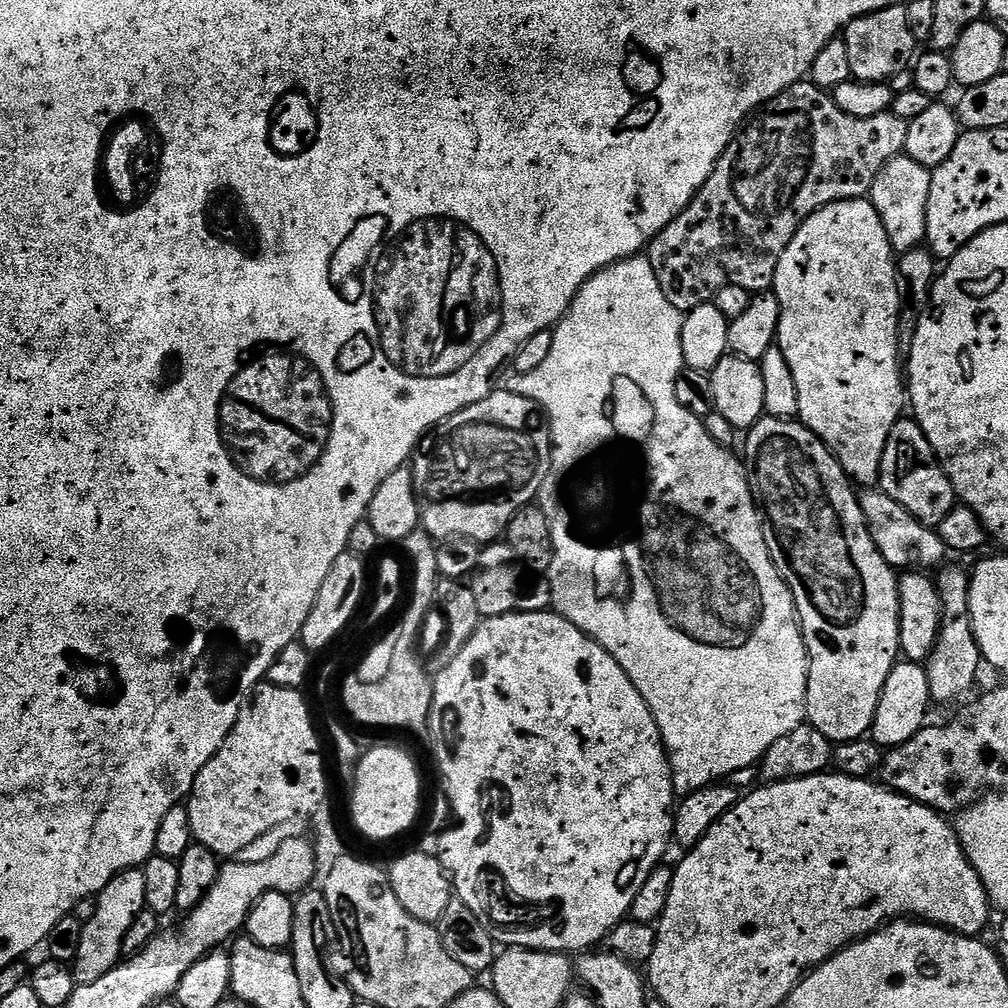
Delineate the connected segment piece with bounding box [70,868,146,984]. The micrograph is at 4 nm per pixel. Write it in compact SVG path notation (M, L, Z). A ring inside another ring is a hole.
M127 868L119 872L95 897L96 909L90 919L83 921L78 950L70 961L72 976L77 984L89 984L102 974L106 974L114 965L119 964L125 951L124 939L136 915L145 911L146 878L140 868Z

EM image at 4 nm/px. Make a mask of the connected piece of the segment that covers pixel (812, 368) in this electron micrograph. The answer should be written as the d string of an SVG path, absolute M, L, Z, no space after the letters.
M868 198L859 200L838 200L834 204L828 204L825 208L819 208L809 220L794 234L790 246L782 254L778 262L778 270L774 274L774 282L771 291L775 292L780 307L780 321L778 322L778 334L776 344L786 354L786 362L790 362L790 370L794 374L794 382L798 386L798 406L800 411L798 419L801 424L819 436L821 442L827 448L831 448L836 455L844 471L857 485L872 486L880 479L880 467L882 466L882 454L886 450L886 442L890 438L890 430L902 418L906 408L906 376L902 371L902 357L900 355L900 343L898 342L898 326L900 325L900 310L902 307L902 285L898 275L898 256L893 251L891 240L888 237L883 218Z

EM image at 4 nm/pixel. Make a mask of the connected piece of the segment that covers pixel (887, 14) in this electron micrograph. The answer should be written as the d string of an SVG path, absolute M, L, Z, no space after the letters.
M893 2L890 7L869 16L857 16L844 29L842 39L846 42L853 77L869 84L891 81L913 63L918 48L918 41L910 34L910 26L906 26L906 7L900 2Z

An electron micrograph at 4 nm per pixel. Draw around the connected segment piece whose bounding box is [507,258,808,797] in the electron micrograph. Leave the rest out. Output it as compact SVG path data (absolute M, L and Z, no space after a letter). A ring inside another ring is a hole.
M629 258L620 260L612 267L597 272L595 276L589 278L588 283L581 286L579 294L572 300L571 308L560 319L559 324L555 325L554 335L556 340L550 346L550 358L546 358L546 362L542 362L542 366L538 366L538 370L512 374L507 387L523 396L531 396L534 402L546 406L548 426L552 429L554 437L554 466L549 467L548 476L544 479L544 485L540 488L538 507L546 514L553 541L568 544L568 552L553 551L552 564L548 567L546 573L549 582L552 583L552 608L559 615L565 616L571 624L582 629L594 642L598 642L616 659L618 666L622 666L622 670L626 670L630 682L634 682L634 686L648 704L648 709L651 710L654 722L660 731L660 737L664 739L664 747L668 749L668 761L672 767L672 781L677 793L681 797L686 797L694 790L707 788L709 784L719 781L721 778L731 777L733 772L759 765L760 761L764 759L766 750L770 750L770 746L774 746L774 742L778 742L778 738L782 738L782 734L790 734L790 730L794 730L799 724L805 723L808 706L808 648L804 644L802 625L796 614L796 599L792 597L788 584L777 570L775 562L772 561L770 550L766 546L766 538L764 537L765 521L762 519L758 500L754 495L754 484L746 471L745 465L742 460L742 465L740 465L739 458L731 456L728 453L731 451L727 447L717 444L712 435L708 433L707 423L703 419L694 418L692 413L686 412L682 405L676 403L676 377L686 367L684 355L682 354L683 325L684 316L678 314L676 308L670 306L670 302L666 302L666 294L660 292L658 278L652 275L652 267L648 259Z

